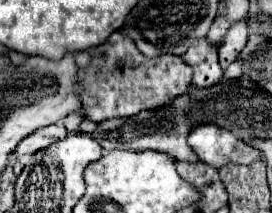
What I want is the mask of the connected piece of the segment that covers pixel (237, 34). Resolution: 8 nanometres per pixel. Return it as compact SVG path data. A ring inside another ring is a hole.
M243 22L235 24L235 28L229 28L229 34L227 34L227 40L225 44L219 48L219 64L221 68L225 70L231 62L235 62L241 54L241 50L245 48L249 40L249 32L247 32L247 26Z

